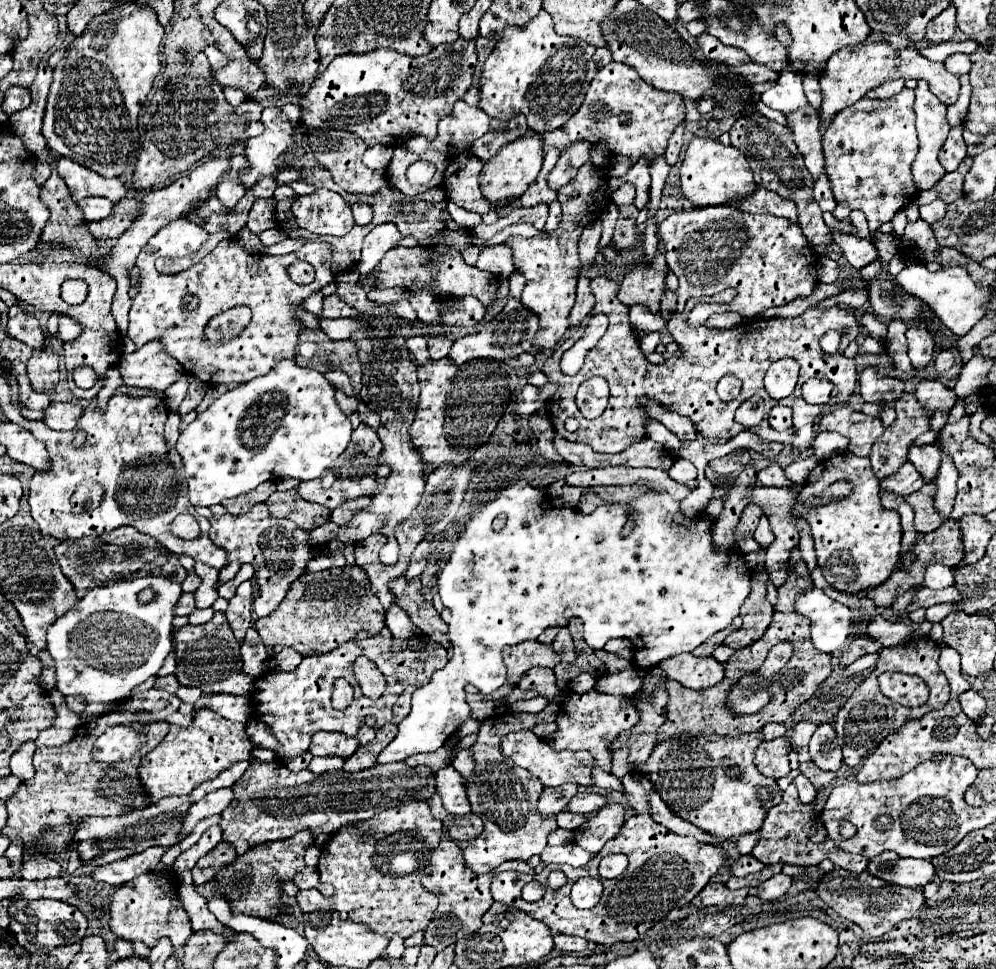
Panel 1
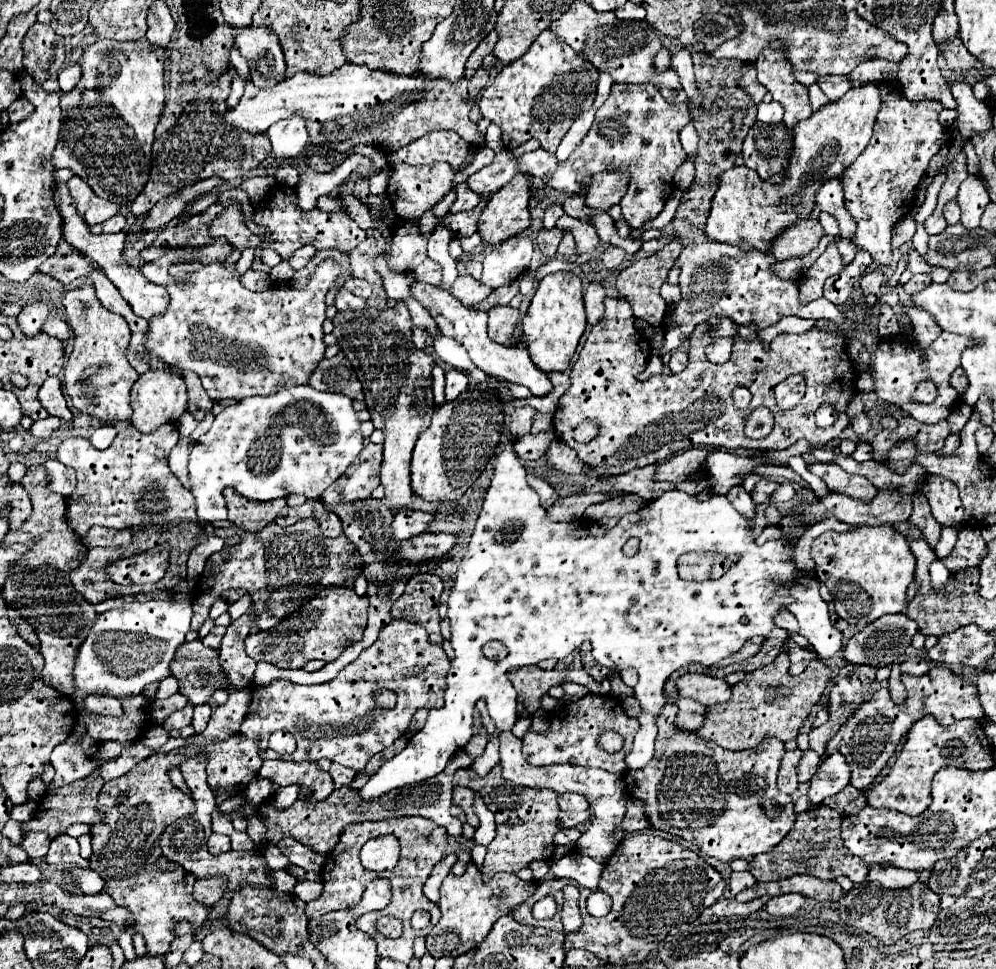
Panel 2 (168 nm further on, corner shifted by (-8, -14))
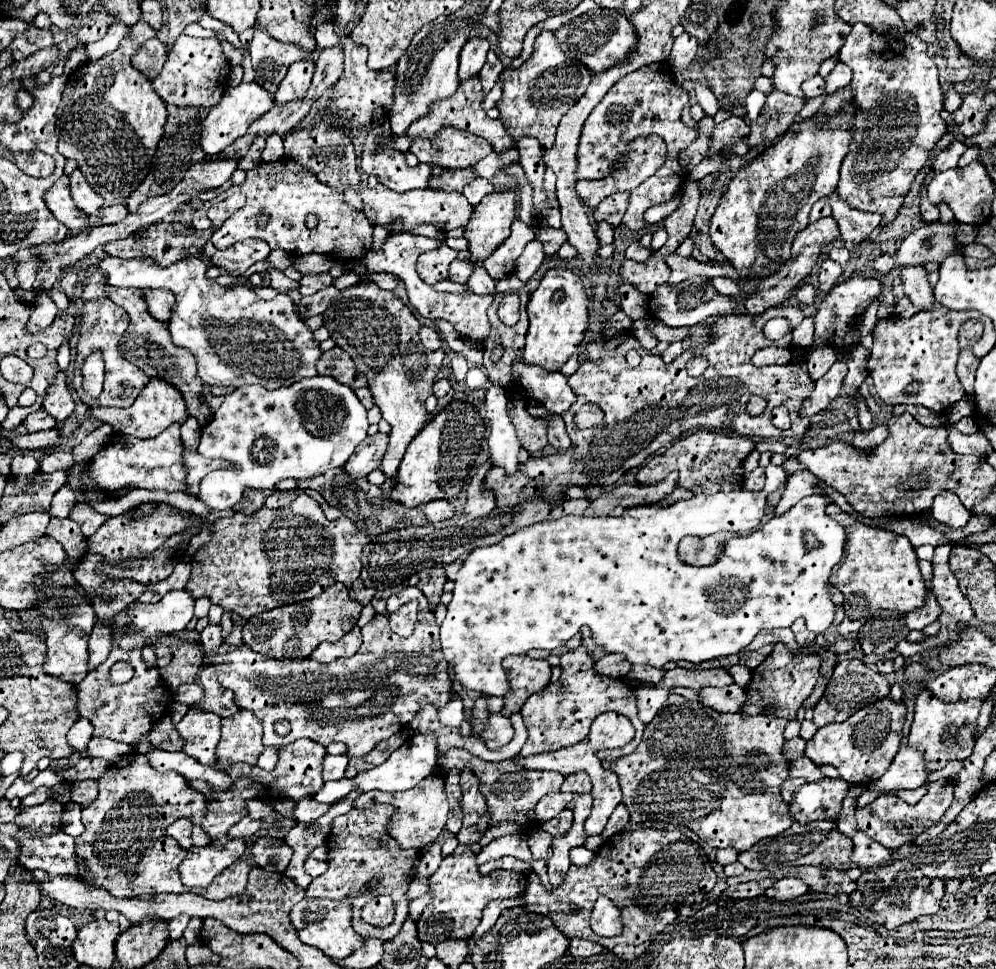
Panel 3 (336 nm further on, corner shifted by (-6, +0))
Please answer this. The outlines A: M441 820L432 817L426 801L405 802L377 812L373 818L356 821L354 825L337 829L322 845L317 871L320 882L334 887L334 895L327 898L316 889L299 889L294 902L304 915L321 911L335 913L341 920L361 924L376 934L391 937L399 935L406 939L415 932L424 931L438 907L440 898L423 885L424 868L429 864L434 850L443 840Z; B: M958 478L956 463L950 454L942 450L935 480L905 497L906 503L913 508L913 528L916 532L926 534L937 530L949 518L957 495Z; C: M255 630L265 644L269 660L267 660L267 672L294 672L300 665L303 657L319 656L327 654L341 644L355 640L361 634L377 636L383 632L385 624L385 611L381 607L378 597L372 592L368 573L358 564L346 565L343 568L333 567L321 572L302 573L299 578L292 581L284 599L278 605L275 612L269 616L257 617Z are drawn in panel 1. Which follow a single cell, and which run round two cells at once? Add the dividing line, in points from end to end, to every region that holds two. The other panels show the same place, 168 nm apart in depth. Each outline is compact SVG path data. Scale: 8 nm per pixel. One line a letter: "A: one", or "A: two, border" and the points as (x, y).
A: one
B: two, border (934, 481), (936, 491), (933, 504), (945, 518)
C: two, border (303, 656), (292, 647), (286, 646), (269, 657)

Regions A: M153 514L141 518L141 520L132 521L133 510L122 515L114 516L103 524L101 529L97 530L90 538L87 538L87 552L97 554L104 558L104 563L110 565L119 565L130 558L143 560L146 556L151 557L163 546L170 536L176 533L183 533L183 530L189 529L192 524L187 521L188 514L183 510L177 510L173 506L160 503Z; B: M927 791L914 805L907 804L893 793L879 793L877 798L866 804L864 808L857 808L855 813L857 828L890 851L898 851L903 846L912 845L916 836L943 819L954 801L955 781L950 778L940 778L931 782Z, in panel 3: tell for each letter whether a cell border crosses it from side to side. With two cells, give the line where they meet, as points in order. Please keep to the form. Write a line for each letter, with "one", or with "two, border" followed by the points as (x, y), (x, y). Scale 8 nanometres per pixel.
A: one
B: one

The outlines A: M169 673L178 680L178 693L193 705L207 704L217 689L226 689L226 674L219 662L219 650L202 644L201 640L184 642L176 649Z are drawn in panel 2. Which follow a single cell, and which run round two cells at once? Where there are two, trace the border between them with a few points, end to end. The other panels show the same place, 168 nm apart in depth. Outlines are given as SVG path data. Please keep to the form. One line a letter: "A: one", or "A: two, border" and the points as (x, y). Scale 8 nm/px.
A: one

